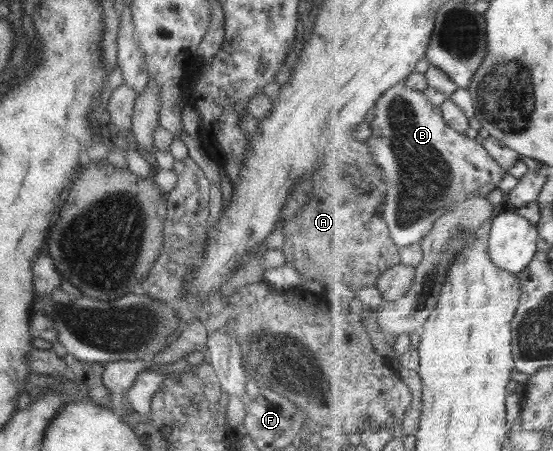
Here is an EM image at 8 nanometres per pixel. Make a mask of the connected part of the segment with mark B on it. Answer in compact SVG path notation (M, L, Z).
M407 79L380 96L363 136L370 145L375 163L383 173L387 195L383 205L383 216L391 231L393 242L400 250L422 242L432 232L434 223L457 203L466 201L484 185L494 185L497 188L506 177L506 173L509 173L509 169L501 166L482 143L450 126L441 106L434 105L422 90L412 89L407 84Z

